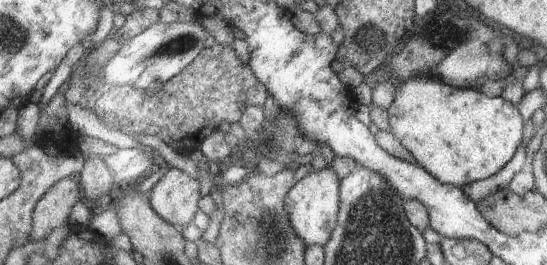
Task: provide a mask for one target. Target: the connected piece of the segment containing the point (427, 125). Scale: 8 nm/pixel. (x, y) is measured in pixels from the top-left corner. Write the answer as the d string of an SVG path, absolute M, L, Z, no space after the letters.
M429 78L409 80L401 88L397 86L397 90L397 98L389 108L391 132L415 156L417 164L443 184L465 190L473 182L495 176L515 158L515 152L523 142L523 116L517 104L511 104L503 98L489 98L477 90L449 82L435 82Z

